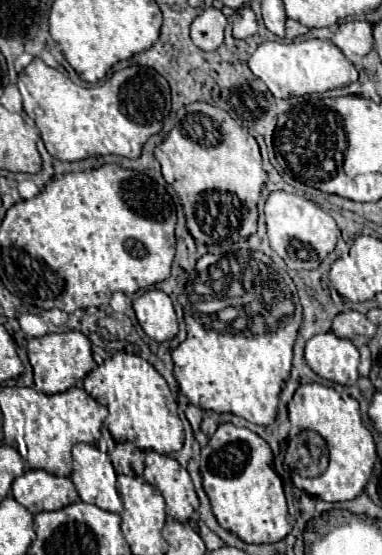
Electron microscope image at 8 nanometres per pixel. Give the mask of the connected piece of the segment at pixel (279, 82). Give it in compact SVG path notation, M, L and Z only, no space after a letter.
M299 40L291 44L263 42L249 58L251 72L261 78L275 98L291 98L349 86L357 80L355 66L331 40Z

